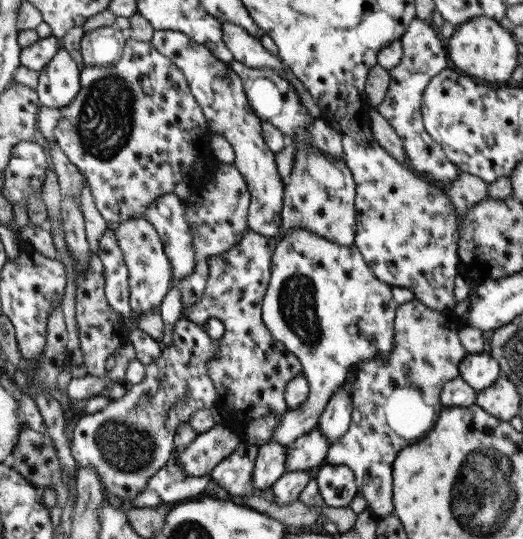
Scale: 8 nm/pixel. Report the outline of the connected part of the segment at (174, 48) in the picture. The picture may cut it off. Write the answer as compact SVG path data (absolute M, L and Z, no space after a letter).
M154 30L150 43L156 52L169 58L169 61L183 73L189 92L202 110L209 132L224 136L231 145L234 152L232 163L241 173L251 197L246 218L248 228L261 236L274 237L279 232L285 182L277 172L274 153L264 143L261 120L247 102L241 79L228 64L214 58L207 48L193 42L182 32Z

